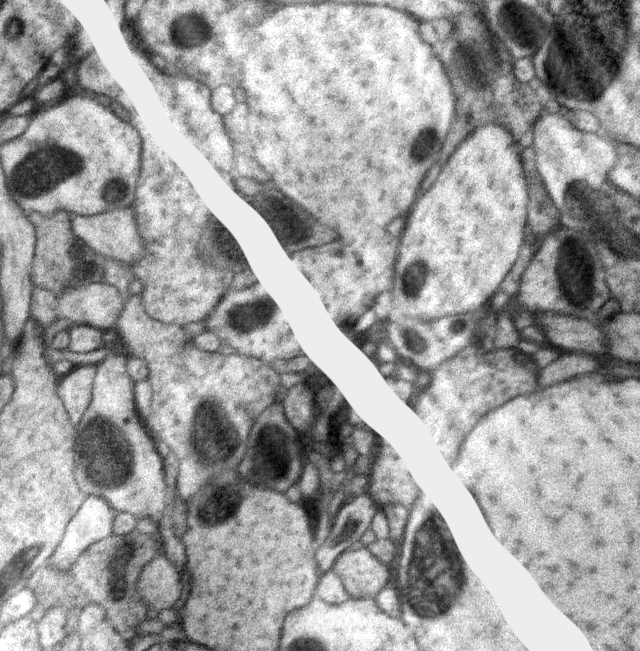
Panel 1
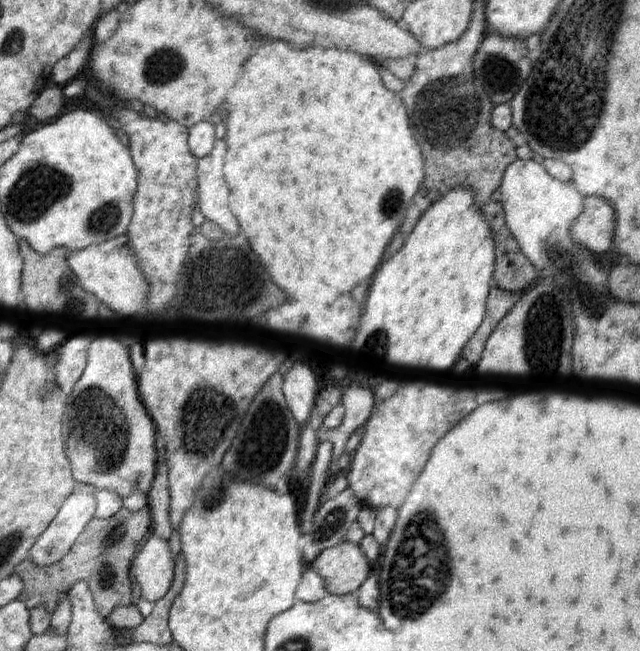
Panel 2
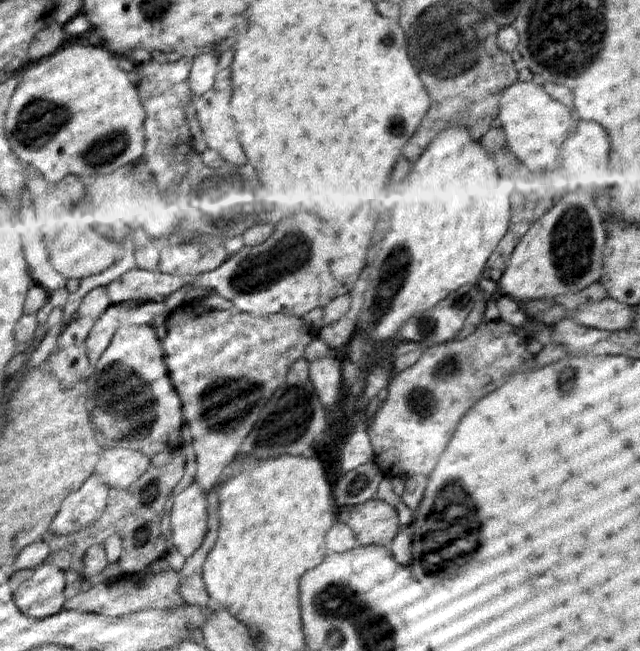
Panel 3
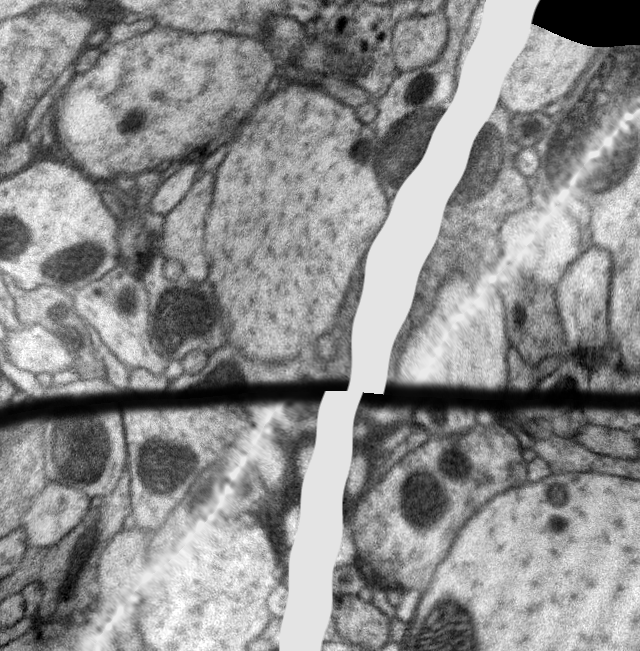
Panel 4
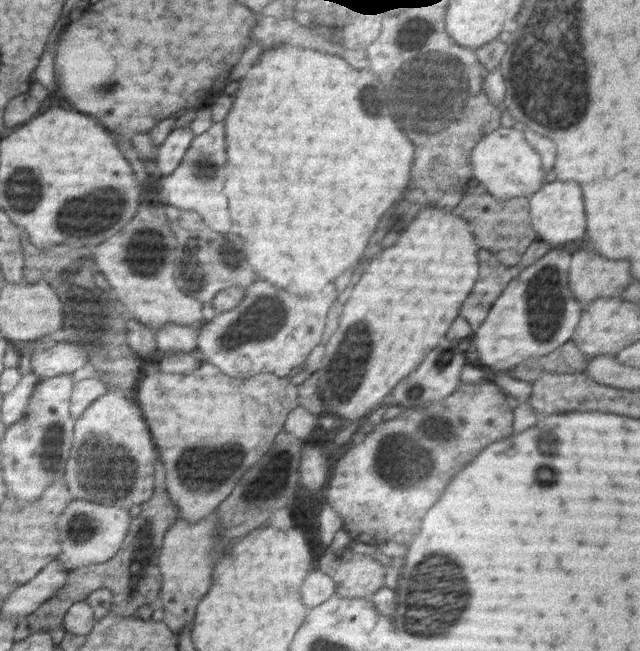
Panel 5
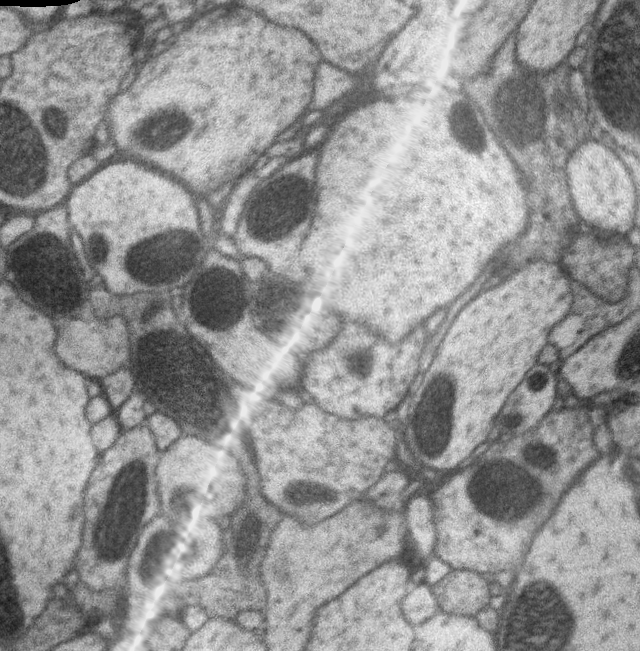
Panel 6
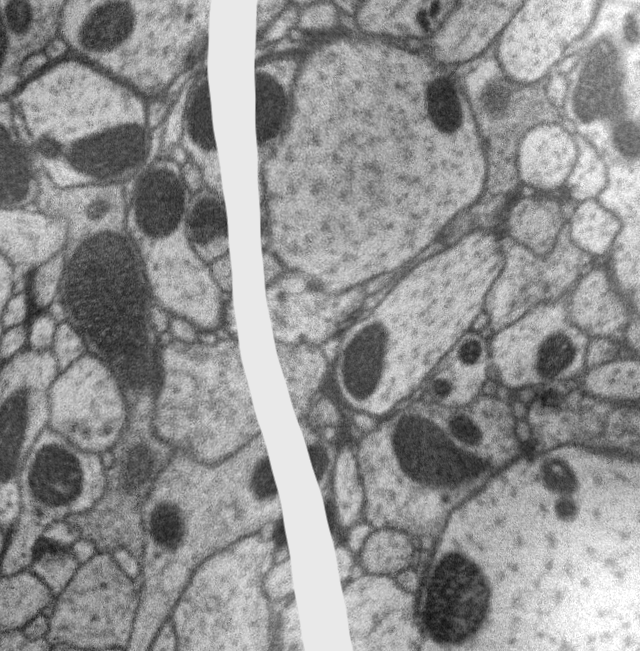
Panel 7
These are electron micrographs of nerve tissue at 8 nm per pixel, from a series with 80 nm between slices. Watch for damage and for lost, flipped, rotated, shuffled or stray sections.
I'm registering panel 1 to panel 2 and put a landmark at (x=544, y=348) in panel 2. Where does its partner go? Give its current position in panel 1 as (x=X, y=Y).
(x=580, y=284)

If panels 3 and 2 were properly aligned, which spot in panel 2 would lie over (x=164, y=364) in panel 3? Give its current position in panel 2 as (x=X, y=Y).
(x=143, y=385)

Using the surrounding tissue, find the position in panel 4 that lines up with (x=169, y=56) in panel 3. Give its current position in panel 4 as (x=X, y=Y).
(x=144, y=167)

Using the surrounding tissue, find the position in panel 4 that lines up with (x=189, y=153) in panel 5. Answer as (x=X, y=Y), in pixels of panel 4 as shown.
(x=181, y=202)

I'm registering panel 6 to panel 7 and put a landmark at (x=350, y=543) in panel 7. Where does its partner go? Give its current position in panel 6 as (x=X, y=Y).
(x=432, y=582)

